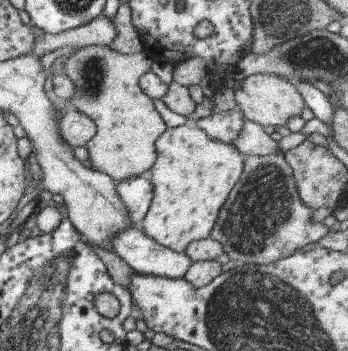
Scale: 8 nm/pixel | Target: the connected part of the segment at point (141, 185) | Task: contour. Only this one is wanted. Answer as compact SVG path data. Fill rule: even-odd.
M148 171L117 183L116 191L128 210L132 225L138 225L144 219L153 196Z

